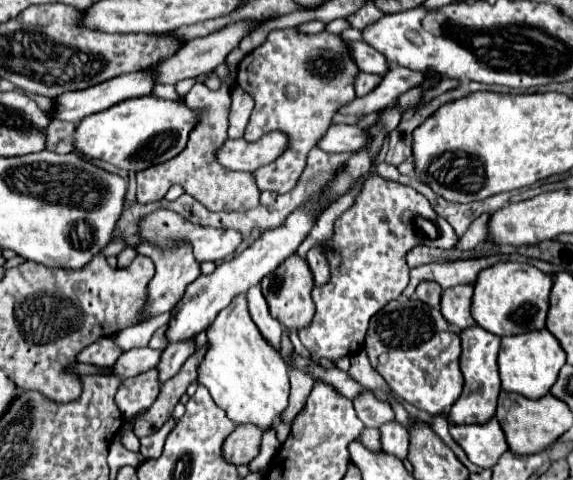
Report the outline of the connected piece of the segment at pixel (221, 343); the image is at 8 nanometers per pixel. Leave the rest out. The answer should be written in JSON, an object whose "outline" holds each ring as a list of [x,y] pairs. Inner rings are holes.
{"outline":[[[246,293],[236,295],[230,305],[218,313],[208,327],[208,345],[210,349],[198,369],[198,383],[210,391],[214,403],[226,411],[234,425],[254,423],[260,431],[272,429],[288,407],[288,367],[280,363],[280,355],[264,343],[264,337],[252,323],[246,307]]]}

